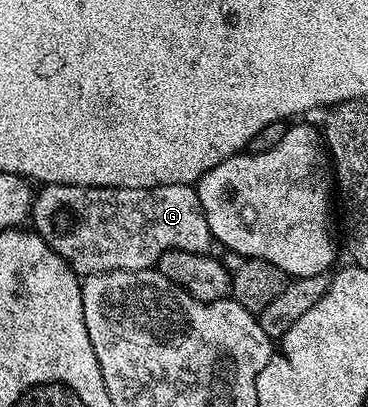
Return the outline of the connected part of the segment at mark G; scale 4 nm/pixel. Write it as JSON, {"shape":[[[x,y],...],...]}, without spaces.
{"shape":[[[49,183],[39,190],[32,201],[31,226],[81,277],[107,271],[146,271],[159,264],[162,253],[207,252],[214,243],[192,185],[122,189]]]}

